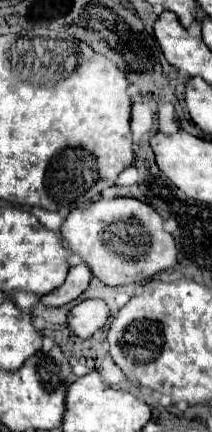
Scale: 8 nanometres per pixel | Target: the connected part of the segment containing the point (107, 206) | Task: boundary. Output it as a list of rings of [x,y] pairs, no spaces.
[[[116,197],[116,199],[98,199],[88,207],[76,207],[66,217],[60,233],[72,253],[76,253],[106,285],[128,285],[140,283],[154,277],[160,271],[166,271],[176,265],[176,243],[170,233],[162,227],[162,217],[146,203],[132,197]]]

